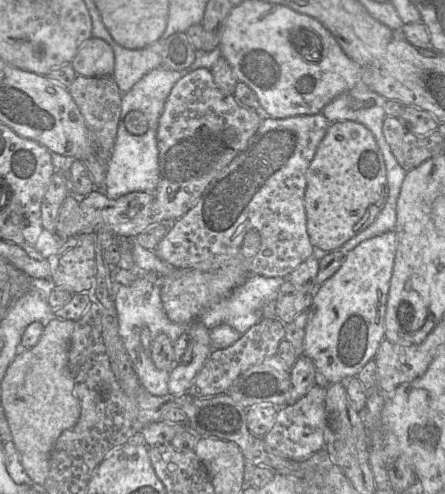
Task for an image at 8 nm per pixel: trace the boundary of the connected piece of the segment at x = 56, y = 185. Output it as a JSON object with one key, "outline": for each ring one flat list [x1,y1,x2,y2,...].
{"outline":[[55,171,41,204,41,221,44,230,55,232,60,206,68,194,70,194,69,173]]}

